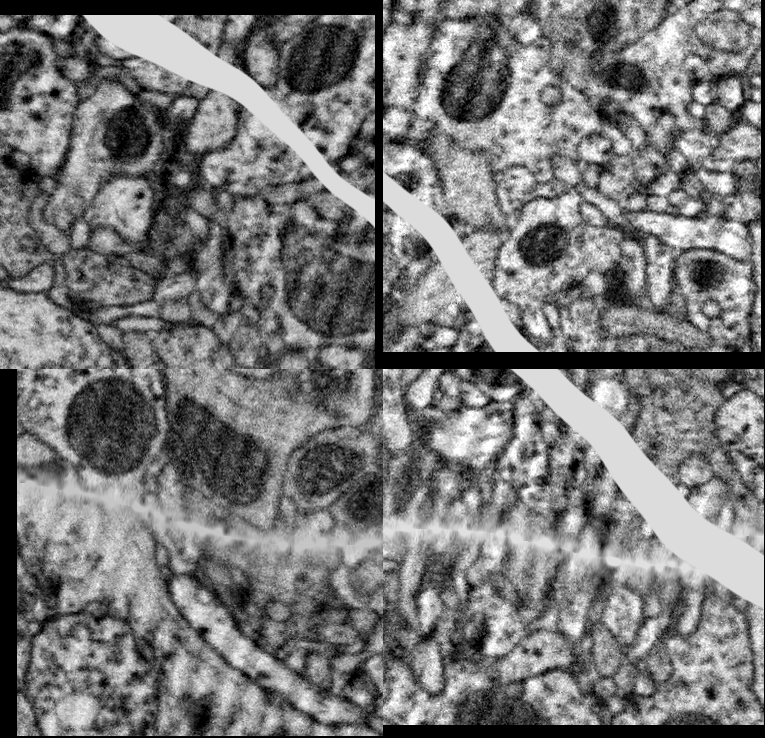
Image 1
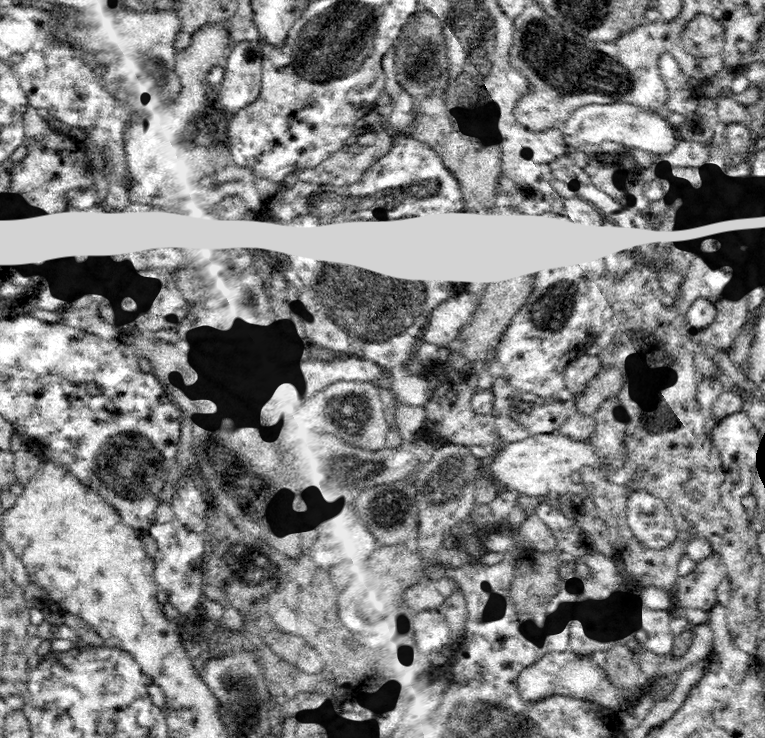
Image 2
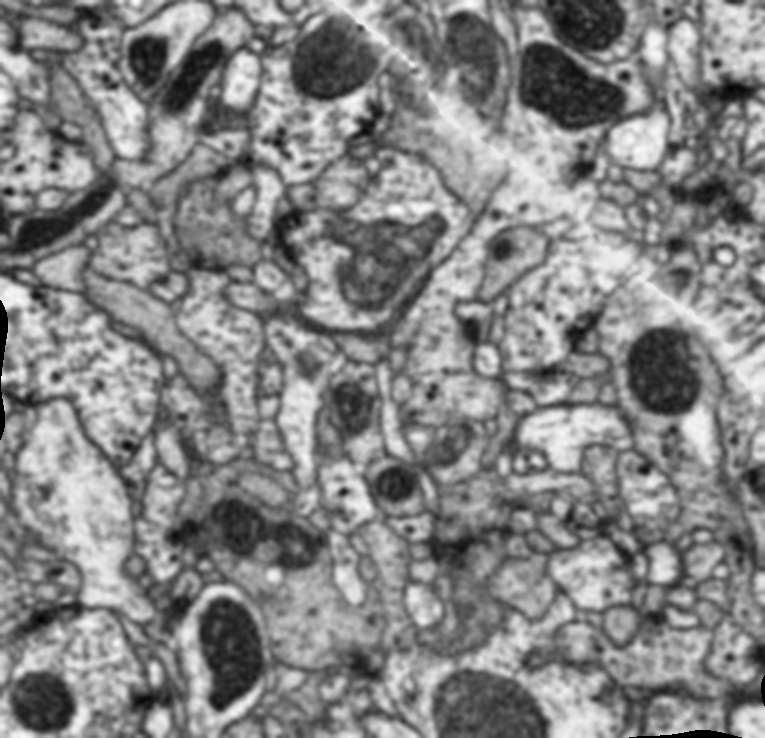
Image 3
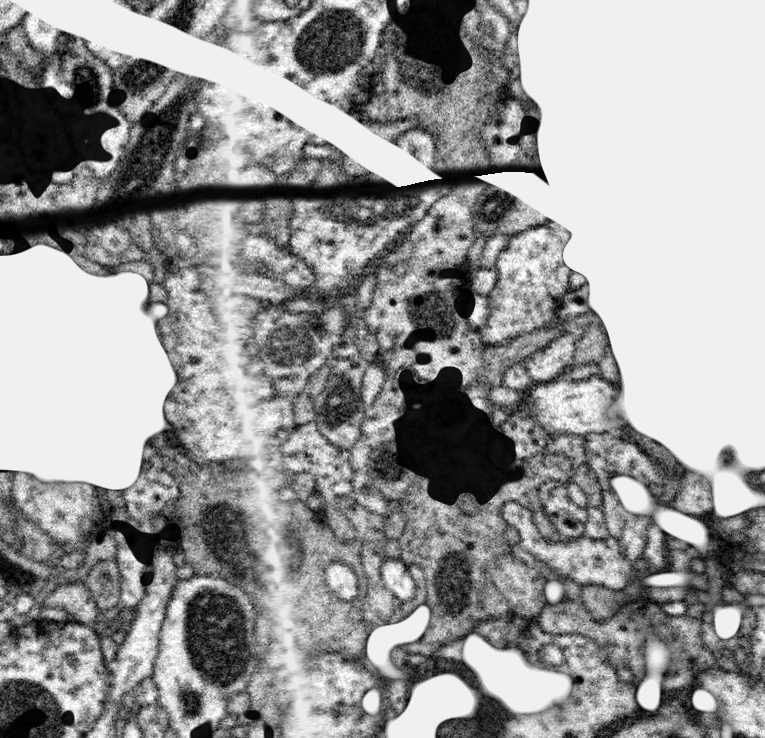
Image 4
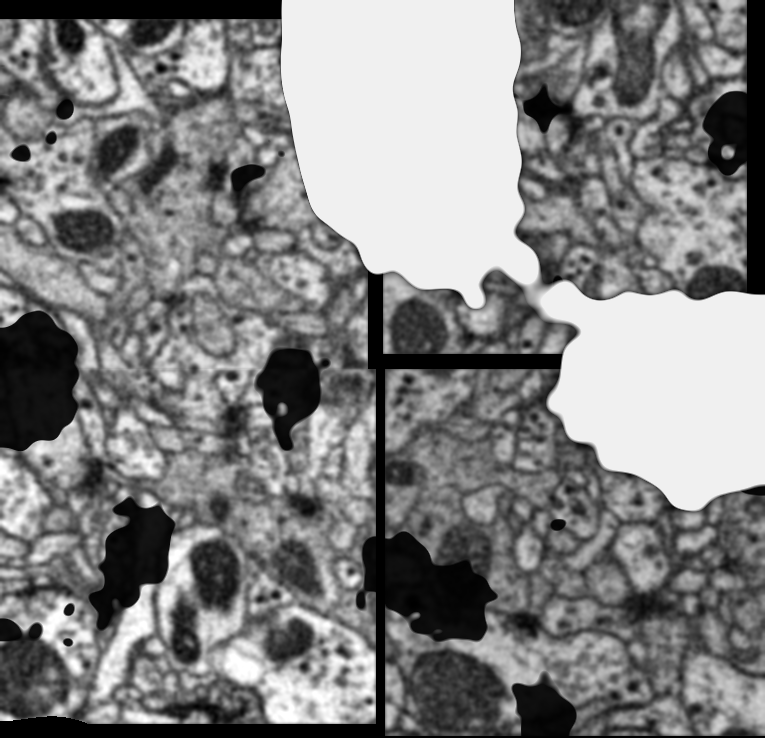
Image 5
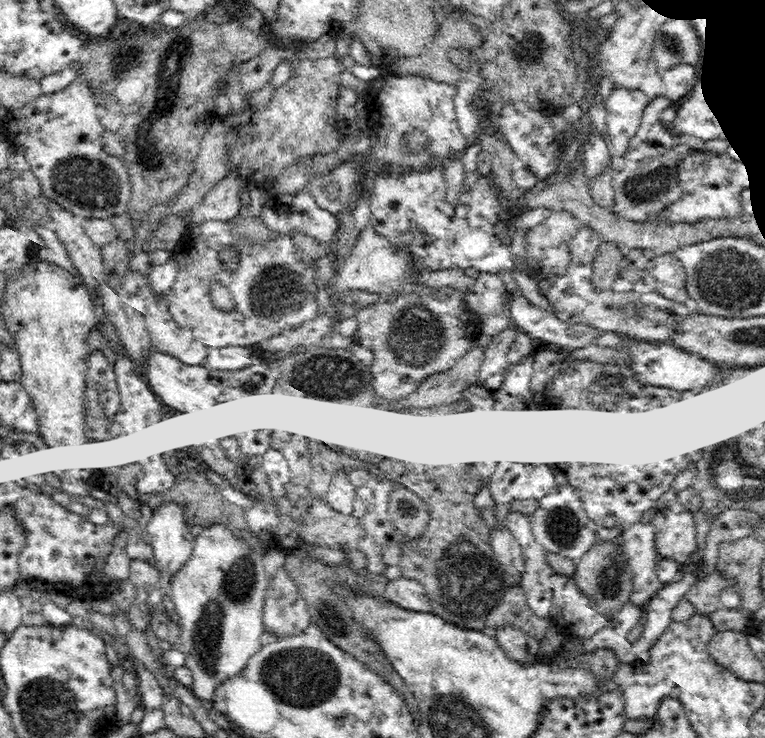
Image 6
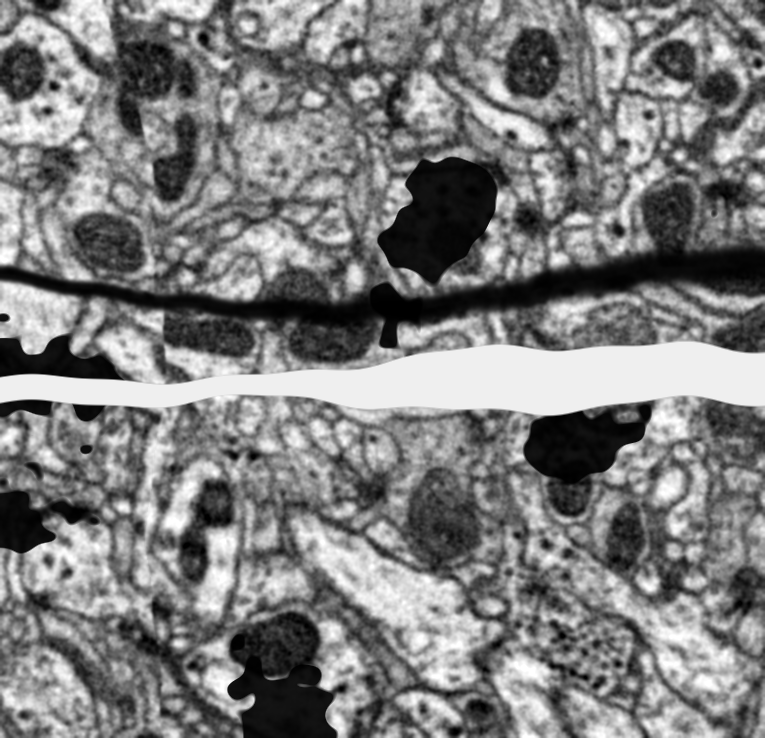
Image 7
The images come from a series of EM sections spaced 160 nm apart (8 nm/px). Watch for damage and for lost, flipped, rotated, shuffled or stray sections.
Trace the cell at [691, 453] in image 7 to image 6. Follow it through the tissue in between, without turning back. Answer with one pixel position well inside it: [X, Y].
[675, 527]

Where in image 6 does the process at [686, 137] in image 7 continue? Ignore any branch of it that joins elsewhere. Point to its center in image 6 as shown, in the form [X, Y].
[678, 81]

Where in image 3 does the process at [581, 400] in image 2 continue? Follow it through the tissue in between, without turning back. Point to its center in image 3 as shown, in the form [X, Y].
[582, 365]

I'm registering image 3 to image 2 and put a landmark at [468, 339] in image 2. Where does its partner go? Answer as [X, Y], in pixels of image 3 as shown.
[468, 309]

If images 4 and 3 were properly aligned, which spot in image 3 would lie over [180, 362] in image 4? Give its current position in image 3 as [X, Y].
[194, 365]

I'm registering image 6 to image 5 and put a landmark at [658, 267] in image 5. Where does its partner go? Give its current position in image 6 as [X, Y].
[661, 252]

